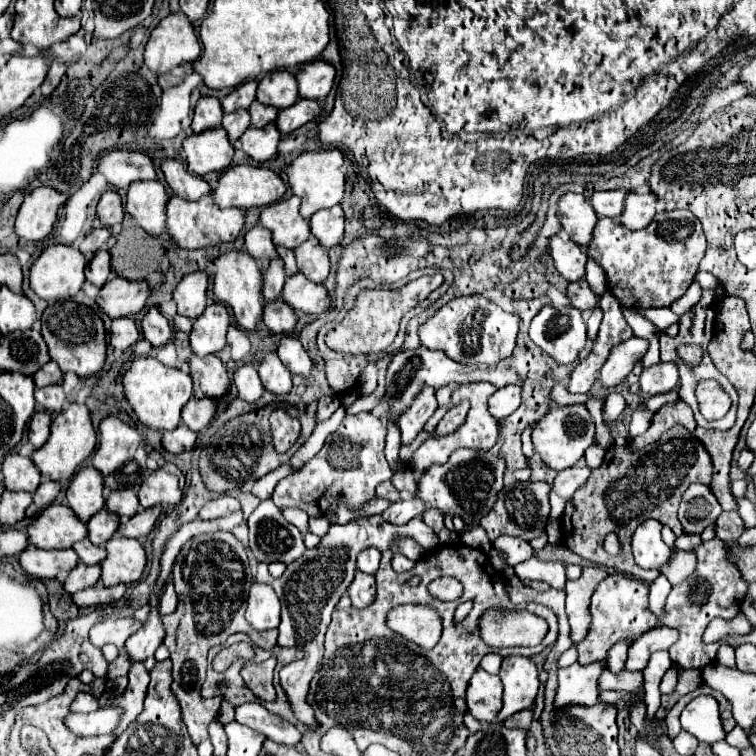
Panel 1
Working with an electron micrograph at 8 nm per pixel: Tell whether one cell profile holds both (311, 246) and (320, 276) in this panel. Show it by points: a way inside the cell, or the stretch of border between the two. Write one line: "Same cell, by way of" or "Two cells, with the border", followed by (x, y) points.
Same cell, by way of (315, 261)

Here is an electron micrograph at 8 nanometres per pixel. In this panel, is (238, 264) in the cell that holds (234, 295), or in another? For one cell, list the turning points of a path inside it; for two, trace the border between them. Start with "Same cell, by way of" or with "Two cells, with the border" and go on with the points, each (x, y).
Same cell, by way of (245, 275)

